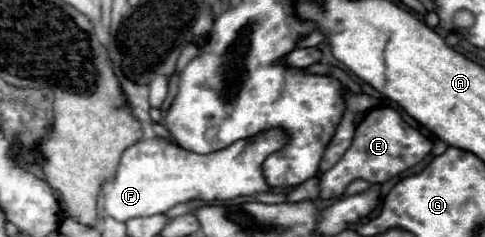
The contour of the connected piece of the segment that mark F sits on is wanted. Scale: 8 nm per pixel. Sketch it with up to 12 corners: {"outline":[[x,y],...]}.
{"outline":[[278,127],[206,155],[164,137],[122,153],[118,221],[266,193]]}

